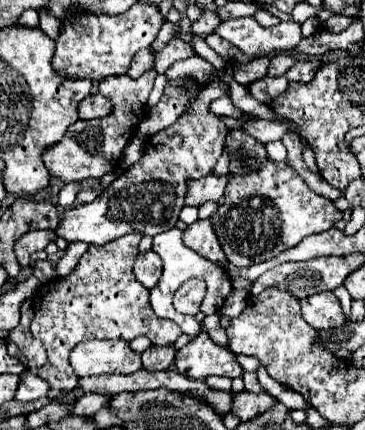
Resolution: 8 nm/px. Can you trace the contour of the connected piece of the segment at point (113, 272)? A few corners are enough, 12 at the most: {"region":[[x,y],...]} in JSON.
{"region":[[141,234],[89,246],[69,276],[37,288],[31,334],[49,362],[49,398],[73,394],[69,352],[89,338],[179,326],[133,276]]}

